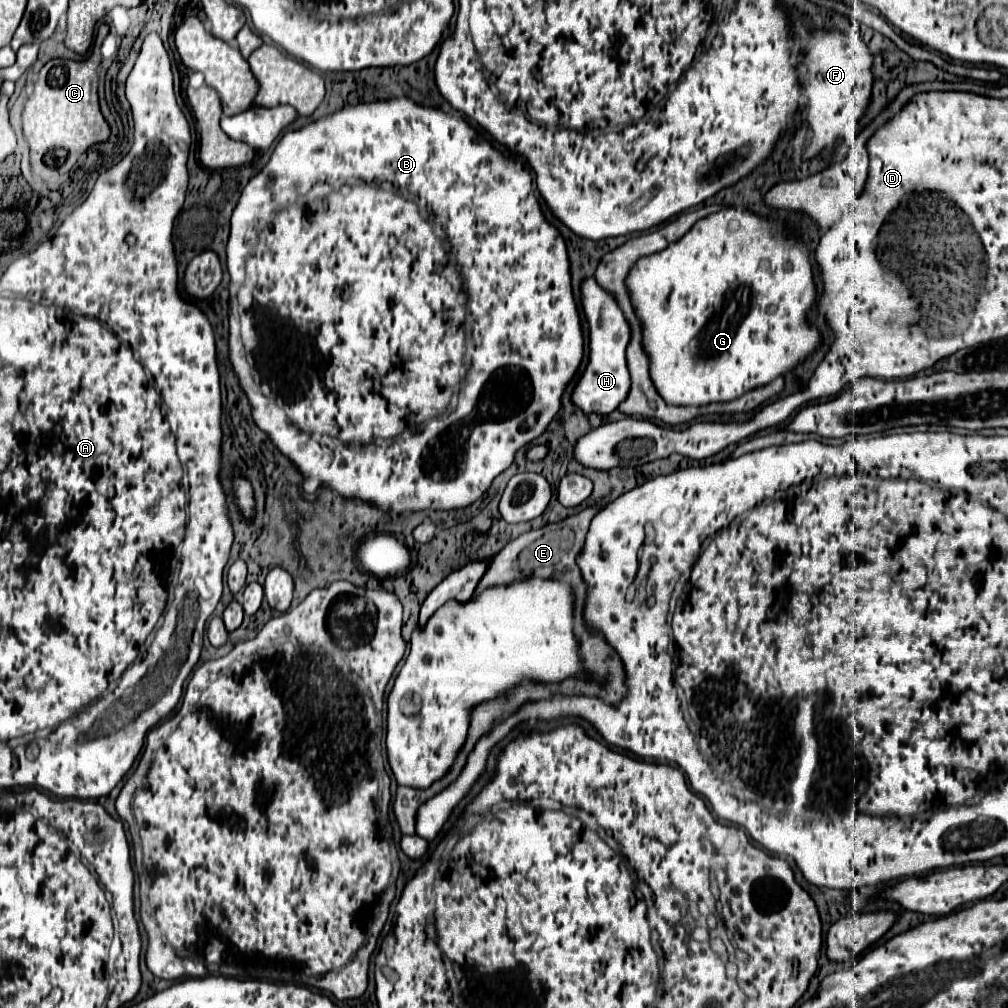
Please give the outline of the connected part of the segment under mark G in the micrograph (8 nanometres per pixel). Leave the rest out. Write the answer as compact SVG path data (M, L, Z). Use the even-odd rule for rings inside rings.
M731 207L697 221L681 241L669 245L663 253L639 259L631 277L627 277L627 287L643 321L651 379L659 395L671 405L731 401L791 371L821 343L821 333L807 323L807 313L815 305L813 265L807 245L779 237L775 221L765 221L747 209Z

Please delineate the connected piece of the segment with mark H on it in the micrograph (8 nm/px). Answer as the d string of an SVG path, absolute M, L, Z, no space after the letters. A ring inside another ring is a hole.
M593 277L585 279L581 285L581 303L589 321L589 363L573 391L573 399L575 405L579 405L579 409L583 409L585 413L607 415L627 399L631 389L631 377L625 357L625 349L631 339L631 327L617 299L609 291L605 291Z

